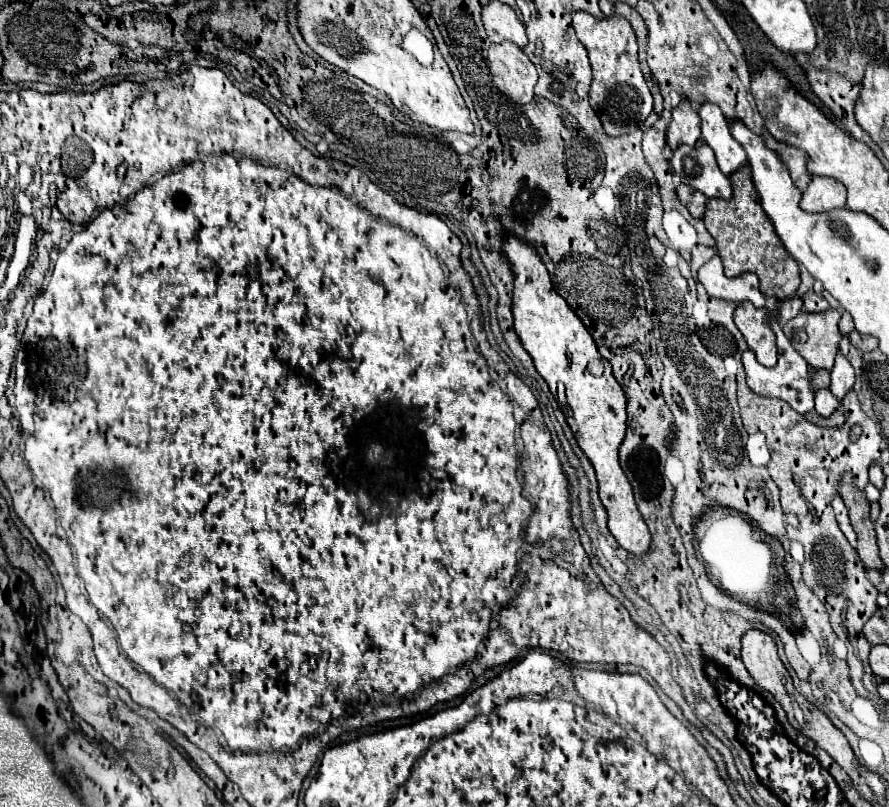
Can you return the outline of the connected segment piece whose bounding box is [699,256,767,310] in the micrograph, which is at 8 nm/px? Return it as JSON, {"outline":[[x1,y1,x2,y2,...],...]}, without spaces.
{"outline":[[713,256,699,268,699,282,705,286,709,296,731,300,741,304,743,300,753,302,757,308,767,310,767,300,759,290,759,278,753,272,745,272,735,278,727,278,723,274,723,264,719,256]]}

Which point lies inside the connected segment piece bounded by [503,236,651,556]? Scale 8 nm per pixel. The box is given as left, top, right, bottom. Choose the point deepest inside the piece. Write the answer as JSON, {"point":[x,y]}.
{"point":[563,351]}

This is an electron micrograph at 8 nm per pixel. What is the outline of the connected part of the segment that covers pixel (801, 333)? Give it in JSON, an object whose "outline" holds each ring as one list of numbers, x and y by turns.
{"outline":[[839,310,817,312,811,316,807,316,807,312,799,312,783,326,783,332,791,340,793,348,807,360,807,364,815,366,817,370,831,370,843,338,839,320]]}

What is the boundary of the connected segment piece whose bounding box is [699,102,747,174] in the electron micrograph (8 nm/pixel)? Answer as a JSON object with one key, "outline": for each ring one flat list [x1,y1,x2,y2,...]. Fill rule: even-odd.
{"outline":[[709,102,701,104,699,116,701,116,703,140,713,148,721,172,731,174,737,168,741,168,747,162,747,154,743,146,737,140,733,140,727,118,723,116,721,108]]}

